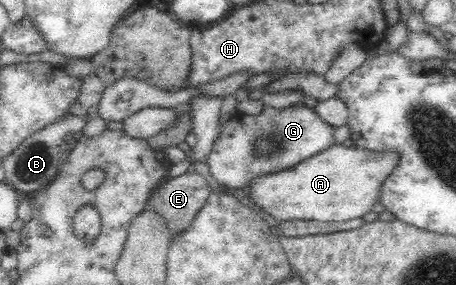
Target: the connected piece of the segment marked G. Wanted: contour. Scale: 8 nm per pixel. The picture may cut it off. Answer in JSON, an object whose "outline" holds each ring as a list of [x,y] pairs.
{"outline":[[[301,103],[284,110],[265,107],[255,116],[235,113],[221,129],[206,162],[219,184],[245,190],[251,179],[287,170],[333,145],[335,128],[325,123],[315,113],[315,108],[307,108]]]}

